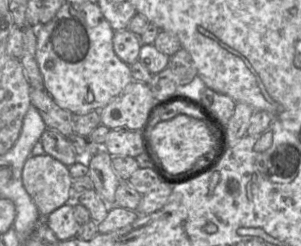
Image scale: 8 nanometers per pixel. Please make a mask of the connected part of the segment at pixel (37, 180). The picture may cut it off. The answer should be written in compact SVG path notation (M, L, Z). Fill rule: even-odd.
M48 154L30 156L23 167L22 180L39 210L40 222L73 200L69 167Z

